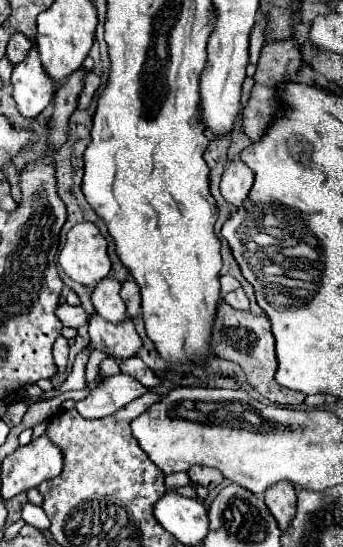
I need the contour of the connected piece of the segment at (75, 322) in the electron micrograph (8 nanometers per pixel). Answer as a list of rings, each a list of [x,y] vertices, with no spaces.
[[[65,303],[65,305],[61,305],[57,309],[57,317],[61,319],[61,323],[65,327],[73,327],[73,329],[79,329],[79,327],[83,327],[83,325],[89,323],[89,315],[85,313],[85,309],[81,305],[73,307],[73,305]]]

